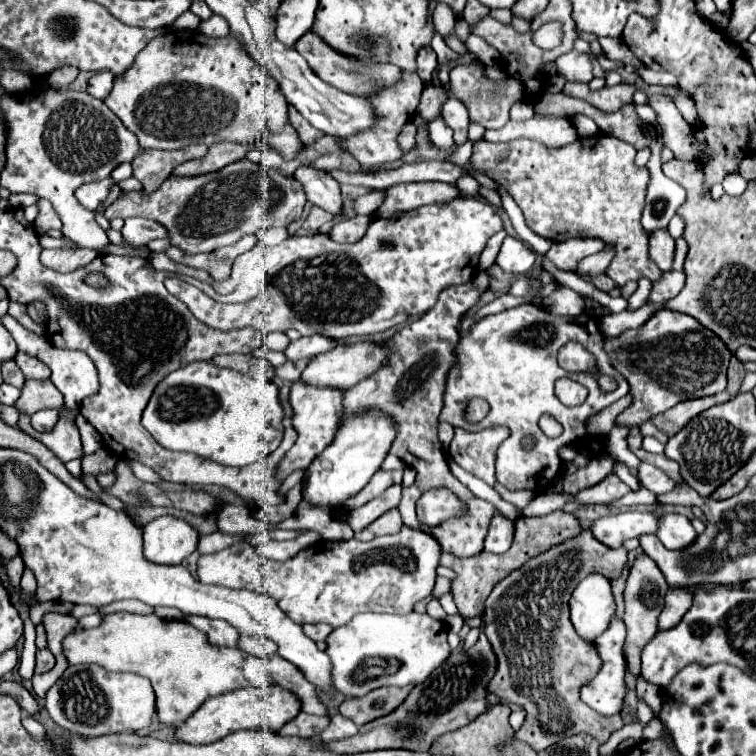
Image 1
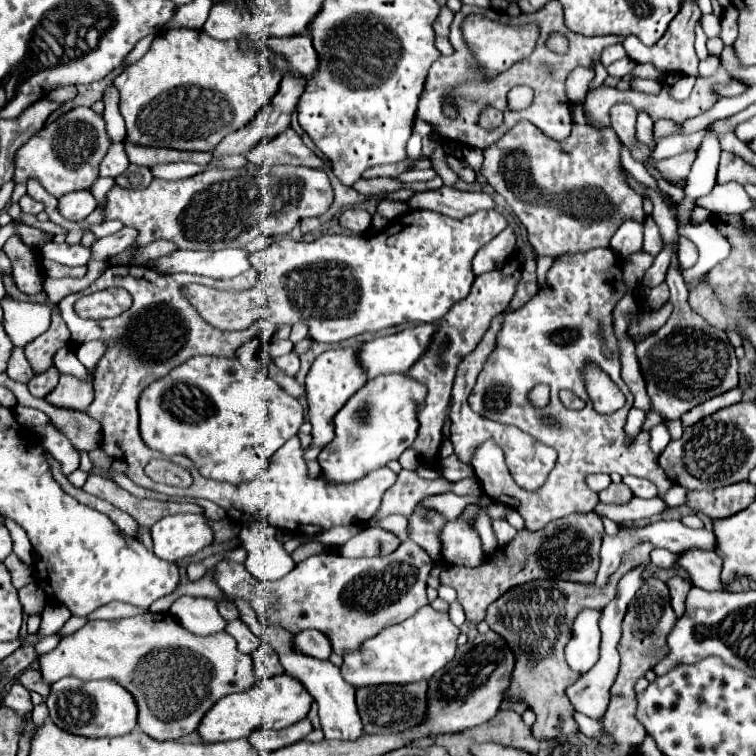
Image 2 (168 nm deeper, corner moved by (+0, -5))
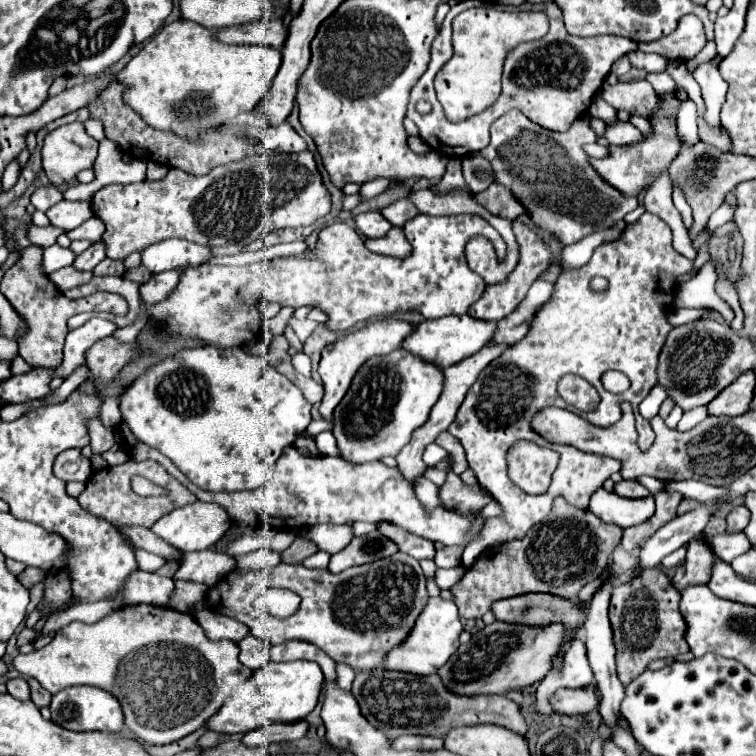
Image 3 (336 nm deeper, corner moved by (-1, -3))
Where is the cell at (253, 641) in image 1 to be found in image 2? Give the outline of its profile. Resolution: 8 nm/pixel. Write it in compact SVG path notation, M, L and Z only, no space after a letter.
M229 620L225 632L229 632L237 640L237 648L243 654L251 654L251 650L255 650L261 644L261 640L241 620Z

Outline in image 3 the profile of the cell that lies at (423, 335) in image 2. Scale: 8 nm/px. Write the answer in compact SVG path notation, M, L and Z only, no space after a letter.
M444 316L438 320L424 320L418 324L402 342L406 352L424 358L424 362L432 362L438 368L446 368L448 364L456 364L472 354L476 354L494 334L496 324L484 320L472 320L472 316Z

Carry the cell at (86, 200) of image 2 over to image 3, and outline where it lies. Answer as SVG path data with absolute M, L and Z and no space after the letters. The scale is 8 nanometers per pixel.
M60 200L60 204L54 204L46 216L50 218L50 224L62 228L64 232L78 228L82 222L86 222L92 216L92 206L88 200L72 202L72 200Z

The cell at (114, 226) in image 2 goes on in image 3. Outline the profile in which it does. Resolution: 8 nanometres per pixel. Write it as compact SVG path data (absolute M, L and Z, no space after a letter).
M92 216L92 218L86 220L84 224L80 224L76 230L68 232L68 238L70 238L70 240L80 240L80 238L84 238L84 240L96 242L96 240L102 238L104 230L106 230L106 228L104 228L102 220L100 220L98 216Z

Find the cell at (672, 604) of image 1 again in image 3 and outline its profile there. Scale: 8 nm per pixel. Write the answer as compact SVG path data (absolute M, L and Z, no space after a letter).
M696 536L694 540L688 542L688 554L684 564L678 566L672 584L678 592L684 592L684 588L688 586L698 586L698 584L706 584L710 578L710 568L714 564L714 554L710 552L710 548L704 544L702 536Z

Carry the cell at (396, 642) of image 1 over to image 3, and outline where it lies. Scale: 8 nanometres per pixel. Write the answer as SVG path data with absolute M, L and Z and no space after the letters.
M430 598L422 614L418 616L412 632L408 632L406 640L400 642L396 648L390 648L388 656L382 662L382 670L398 670L398 672L412 672L418 676L436 674L440 666L448 662L448 658L458 650L458 636L462 632L462 624L458 618L458 608L454 602L444 598Z

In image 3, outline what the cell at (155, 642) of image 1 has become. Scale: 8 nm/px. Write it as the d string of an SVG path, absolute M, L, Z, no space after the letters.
M122 606L96 624L70 622L56 632L54 640L32 652L14 658L14 668L20 674L36 678L48 692L56 694L68 686L90 684L112 692L124 710L126 726L144 744L170 744L198 728L224 704L234 686L252 676L252 670L240 664L238 644L232 640L208 640L206 632L190 614L182 614L164 606Z

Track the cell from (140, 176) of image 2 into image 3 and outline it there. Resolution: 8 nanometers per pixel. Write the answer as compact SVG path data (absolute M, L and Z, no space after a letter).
M148 162L148 172L146 172L146 180L160 180L164 178L168 172L168 166L164 164L156 164L156 162Z

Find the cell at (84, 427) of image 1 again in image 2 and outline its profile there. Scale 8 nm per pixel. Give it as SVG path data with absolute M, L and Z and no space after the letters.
M63 347L57 351L54 365L61 373L71 374L81 378L81 380L85 380L88 376L87 369L76 358L76 354L69 347Z

